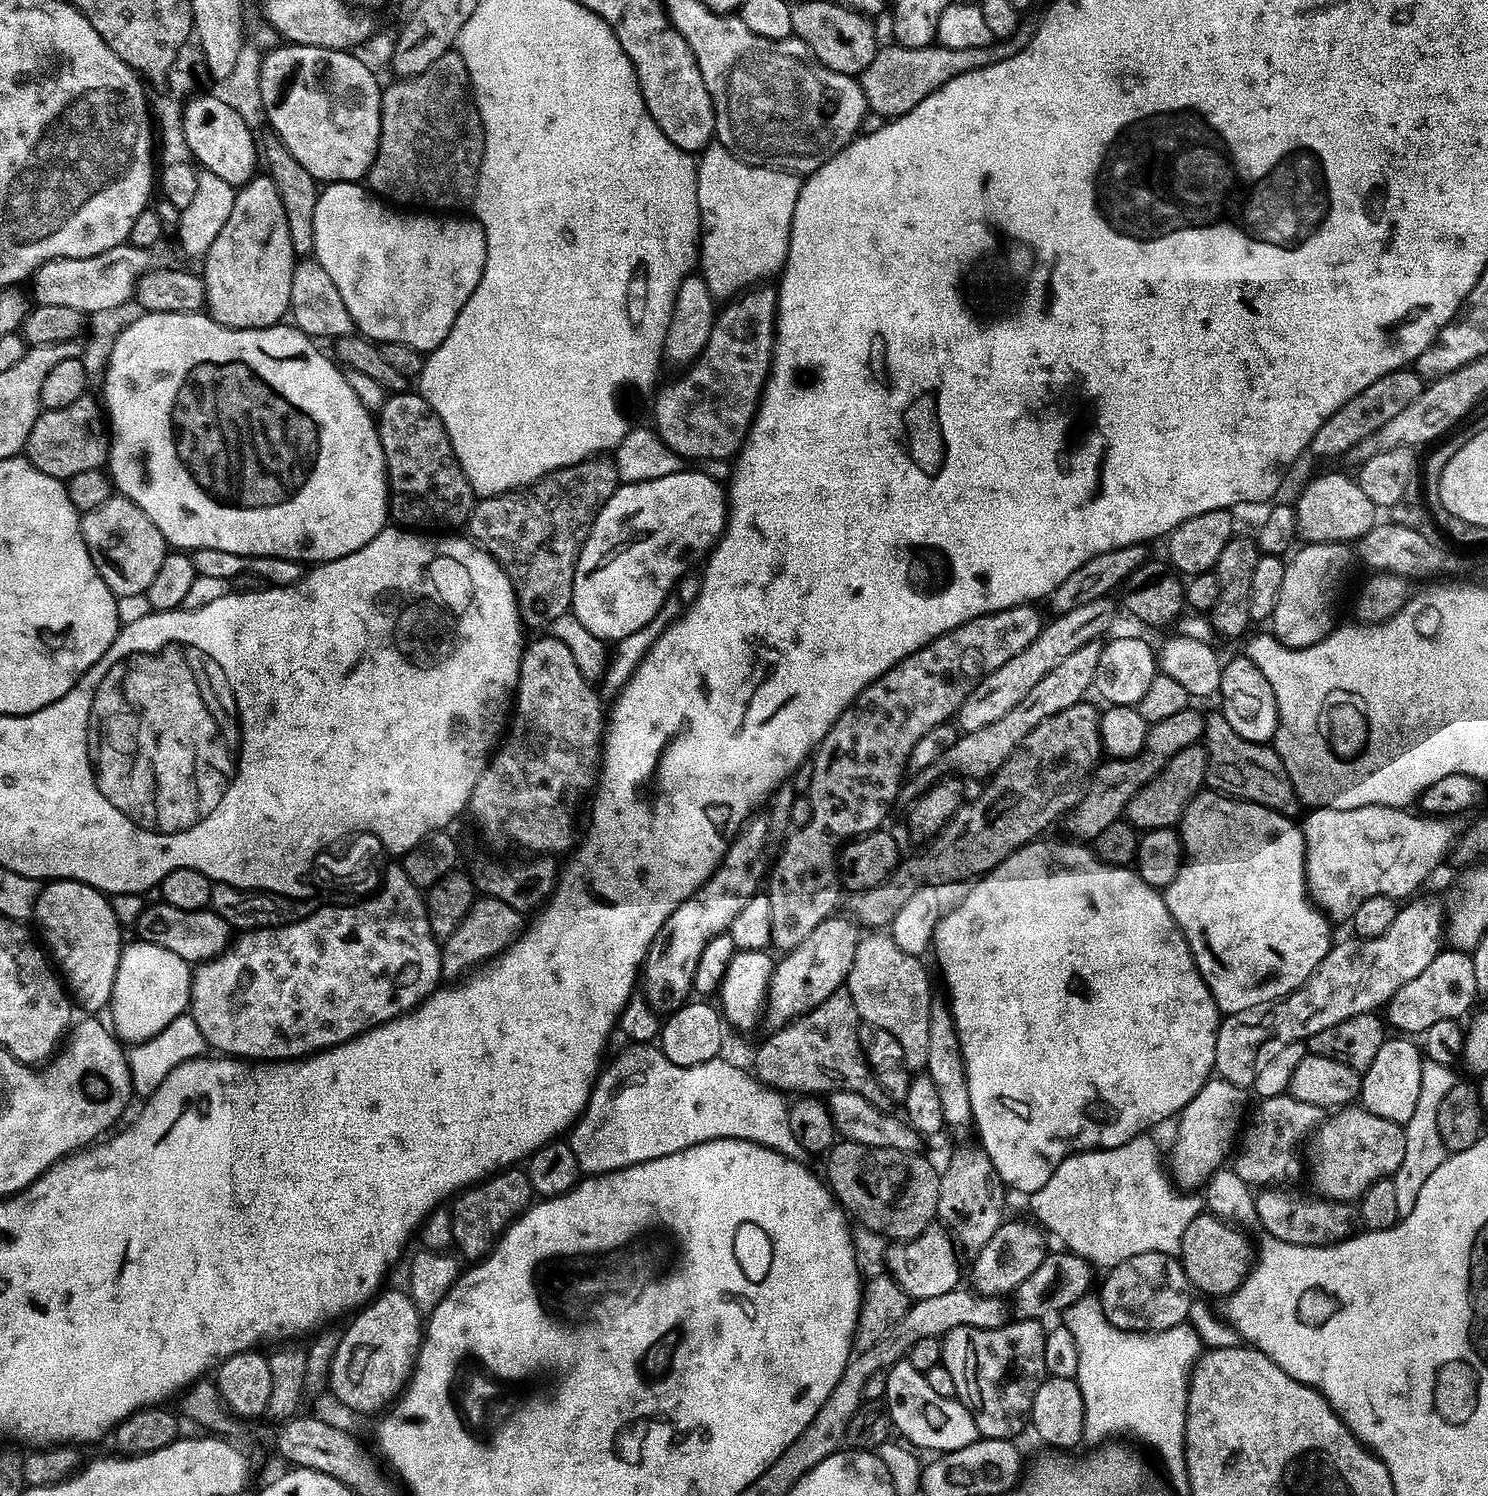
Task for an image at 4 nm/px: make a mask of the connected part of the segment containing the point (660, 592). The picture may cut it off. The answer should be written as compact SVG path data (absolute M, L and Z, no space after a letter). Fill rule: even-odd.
M681 470L666 474L666 478L620 484L596 513L588 536L580 546L572 579L571 615L586 626L591 636L605 642L617 642L642 630L655 618L664 601L673 595L672 587L684 572L688 552L707 553L719 539L725 522L725 489L704 472Z

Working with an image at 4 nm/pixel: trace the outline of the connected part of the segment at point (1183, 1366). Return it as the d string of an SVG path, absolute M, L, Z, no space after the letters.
M1087 1294L1080 1300L1071 1304L1070 1307L1064 1309L1062 1313L1062 1326L1066 1330L1070 1330L1070 1334L1074 1334L1074 1346L1078 1346L1078 1370L1075 1374L1076 1385L1082 1390L1082 1402L1084 1403L1084 1440L1100 1440L1096 1442L1104 1442L1109 1439L1111 1432L1120 1432L1123 1428L1129 1428L1134 1435L1140 1440L1145 1440L1148 1444L1153 1444L1160 1451L1160 1456L1164 1459L1164 1464L1168 1467L1168 1472L1172 1476L1183 1477L1184 1470L1184 1419L1186 1418L1186 1402L1188 1401L1188 1378L1192 1371L1192 1365L1196 1363L1196 1359L1202 1355L1202 1345L1198 1334L1192 1329L1191 1324L1185 1322L1167 1328L1161 1332L1123 1332L1120 1328L1115 1328L1111 1322L1104 1316L1104 1309L1100 1307L1097 1297Z

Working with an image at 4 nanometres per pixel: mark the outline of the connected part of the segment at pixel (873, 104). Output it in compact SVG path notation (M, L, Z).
M1027 26L1017 28L1014 35L1006 40L996 40L986 46L978 46L970 50L950 50L938 43L927 44L924 48L904 48L895 42L889 48L877 47L876 57L859 73L858 83L869 109L880 118L895 118L914 110L922 98L934 94L950 78L958 74L966 74L970 70L978 70L990 66L994 62L1002 62L1014 54L1021 52L1032 41L1033 29Z

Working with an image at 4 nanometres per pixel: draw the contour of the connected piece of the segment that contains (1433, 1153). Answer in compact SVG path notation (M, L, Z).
M1425 1059L1422 1066L1422 1086L1418 1089L1418 1103L1414 1106L1414 1115L1410 1122L1402 1126L1406 1138L1406 1155L1402 1157L1402 1166L1398 1166L1398 1170L1391 1177L1400 1218L1414 1210L1414 1202L1418 1202L1418 1193L1422 1186L1426 1186L1426 1178L1430 1178L1430 1174L1434 1174L1434 1170L1438 1170L1438 1166L1442 1166L1446 1158L1442 1134L1438 1134L1438 1106L1458 1082L1458 1076L1452 1071L1449 1065L1429 1059Z

